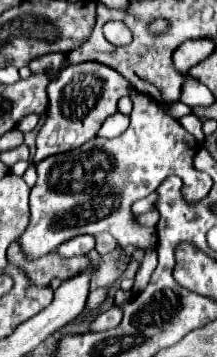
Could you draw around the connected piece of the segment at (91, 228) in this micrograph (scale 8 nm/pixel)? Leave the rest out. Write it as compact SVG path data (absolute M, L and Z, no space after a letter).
M132 90L130 96L134 102L134 108L132 108L130 126L124 134L120 134L116 138L96 136L96 138L88 140L88 144L74 148L72 152L48 156L44 160L40 160L40 164L36 164L38 180L30 192L30 222L28 222L26 230L16 238L16 242L20 244L20 248L22 248L24 256L28 256L28 260L38 260L40 256L46 256L48 252L54 252L62 242L66 242L74 236L96 234L96 232L110 232L122 248L136 246L136 248L148 250L148 248L156 246L154 230L140 226L130 212L130 206L136 200L152 194L166 176L172 176L172 174L182 176L184 172L188 172L188 168L194 168L192 160L198 152L198 144L196 144L196 138L192 134L188 134L184 128L180 128L180 124L172 116L166 116L162 112L162 108L156 104L156 100L152 100L150 96L140 94L136 90Z

